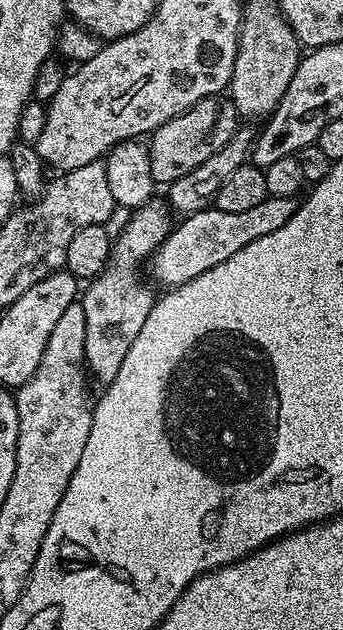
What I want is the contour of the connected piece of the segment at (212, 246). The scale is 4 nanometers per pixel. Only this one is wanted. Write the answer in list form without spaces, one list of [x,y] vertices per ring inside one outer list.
[[[266,197],[263,203],[250,207],[248,211],[219,211],[210,207],[182,216],[170,229],[165,242],[153,252],[151,265],[154,265],[155,277],[164,287],[176,287],[203,275],[203,271],[211,271],[211,267],[219,267],[226,259],[231,259],[235,251],[243,251],[247,243],[255,243],[255,239],[263,239],[263,235],[271,235],[271,231],[279,231],[287,219],[297,210],[298,202],[291,197]]]

